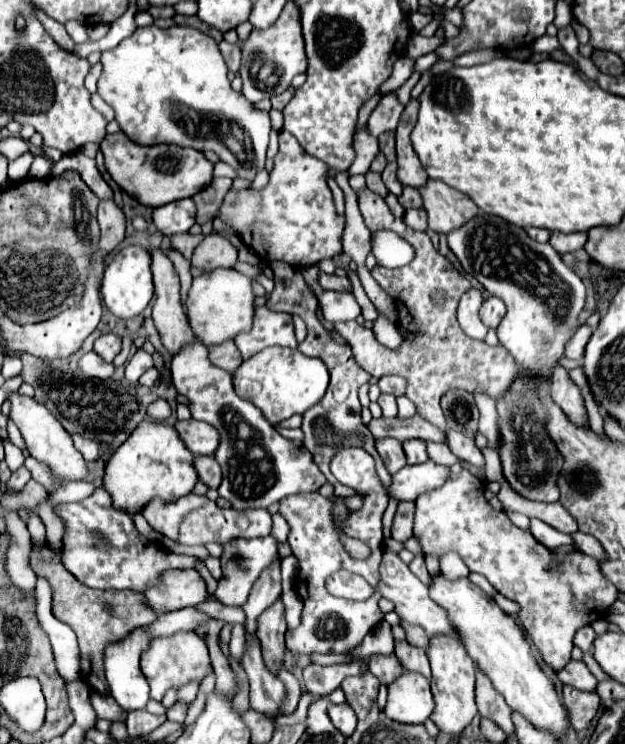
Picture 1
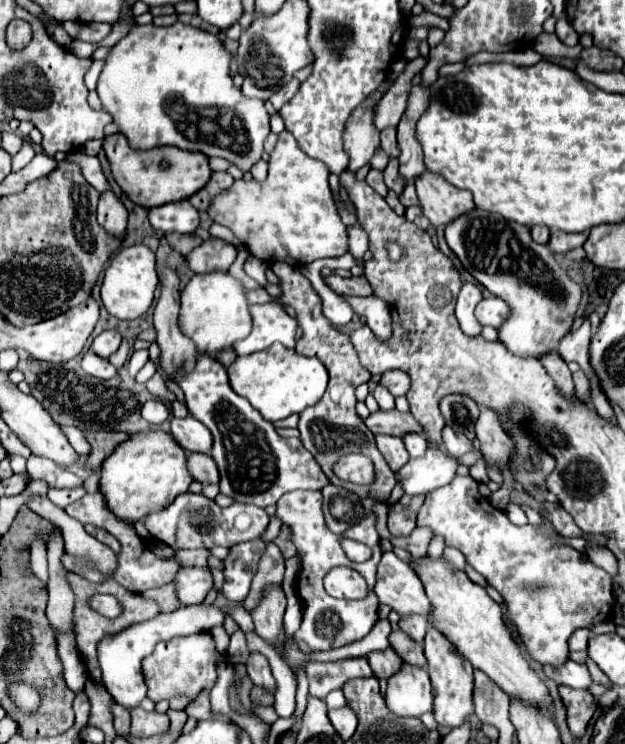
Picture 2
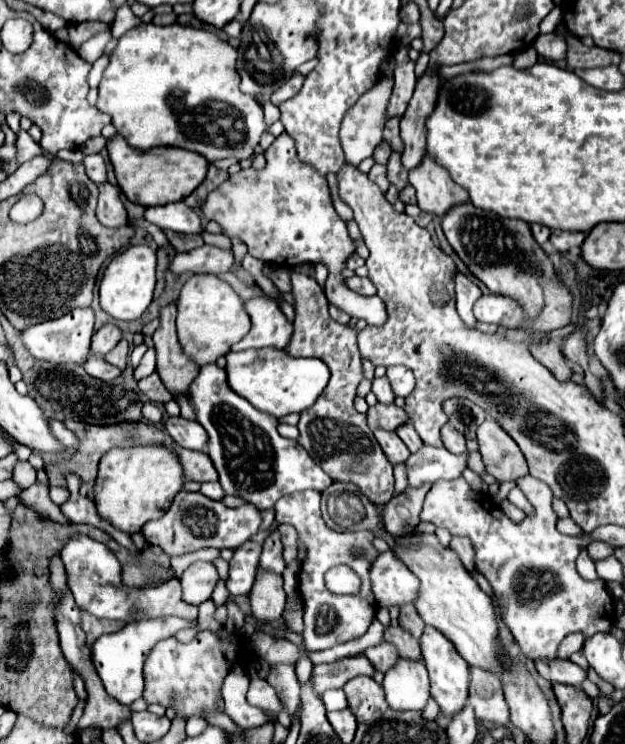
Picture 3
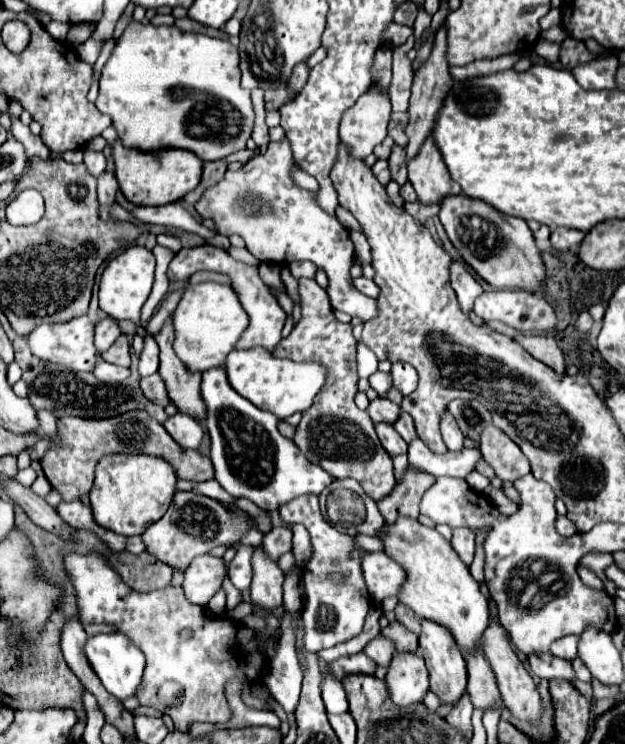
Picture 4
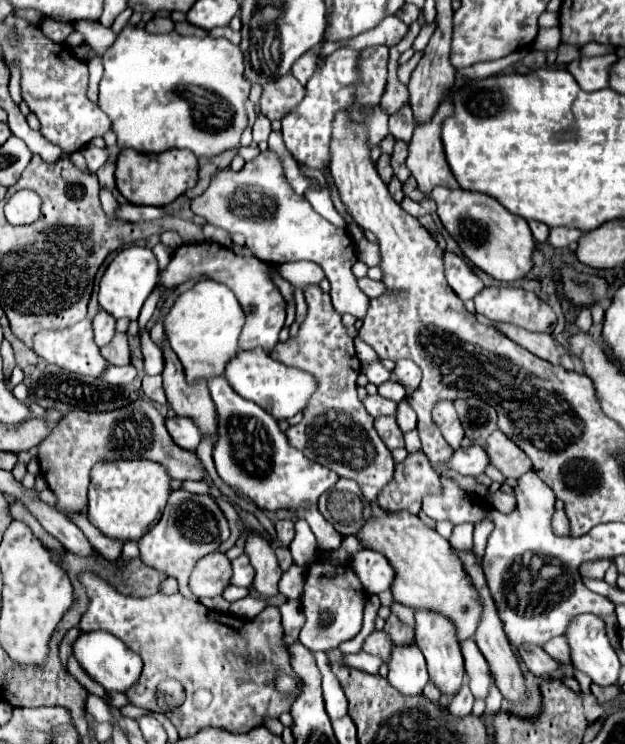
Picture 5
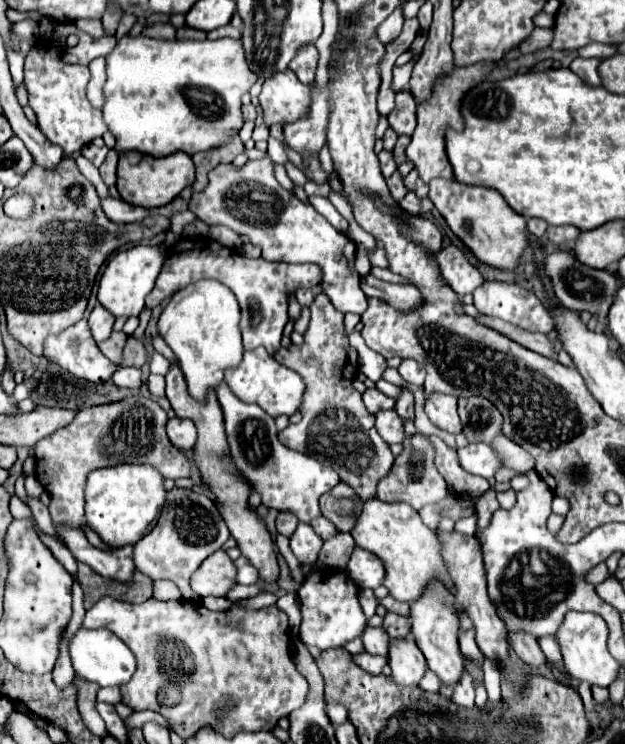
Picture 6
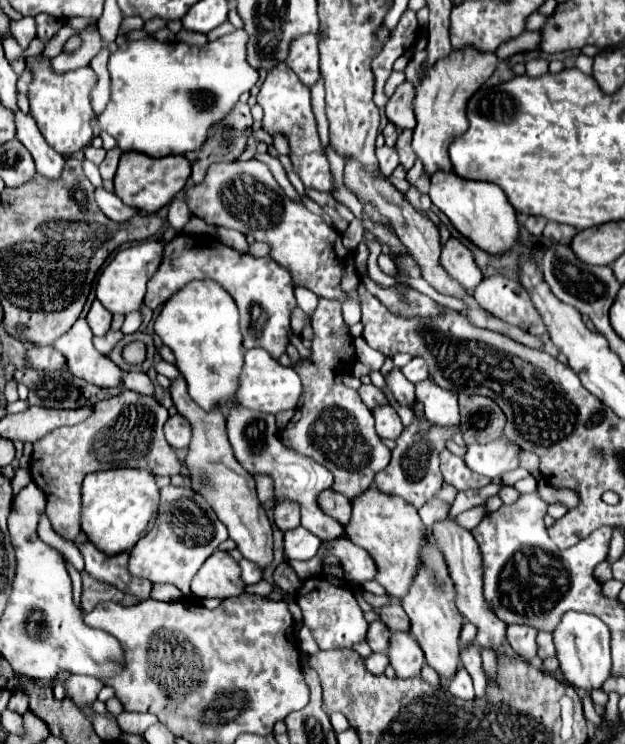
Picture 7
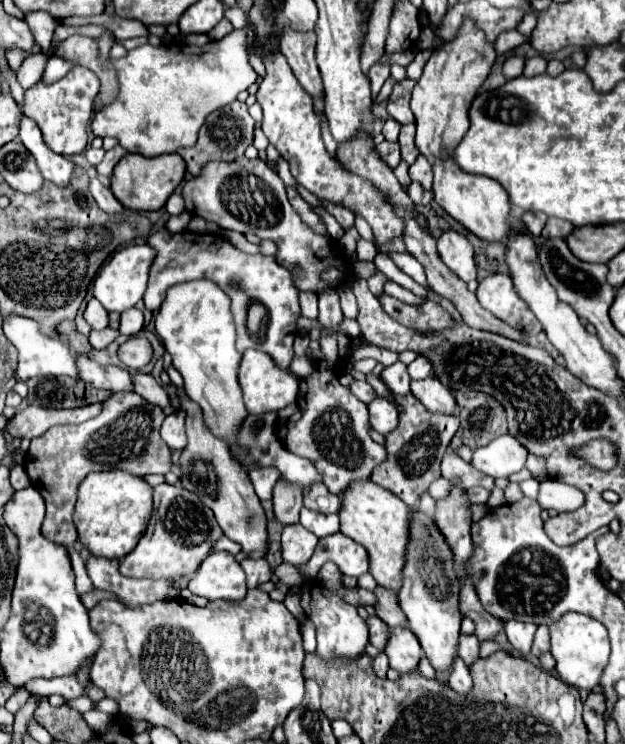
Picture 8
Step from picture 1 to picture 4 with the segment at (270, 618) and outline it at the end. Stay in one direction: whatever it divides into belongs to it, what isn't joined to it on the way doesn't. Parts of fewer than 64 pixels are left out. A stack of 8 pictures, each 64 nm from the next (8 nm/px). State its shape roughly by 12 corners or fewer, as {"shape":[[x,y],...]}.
{"shape":[[254,548],[252,602],[268,612],[282,604],[284,572]]}

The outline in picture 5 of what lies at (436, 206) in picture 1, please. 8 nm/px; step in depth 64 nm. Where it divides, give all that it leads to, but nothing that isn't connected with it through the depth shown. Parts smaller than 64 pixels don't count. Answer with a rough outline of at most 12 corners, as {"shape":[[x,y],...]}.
{"shape":[[452,96],[432,120],[416,126],[408,164],[418,188],[458,188],[446,162],[442,122],[452,116]]}

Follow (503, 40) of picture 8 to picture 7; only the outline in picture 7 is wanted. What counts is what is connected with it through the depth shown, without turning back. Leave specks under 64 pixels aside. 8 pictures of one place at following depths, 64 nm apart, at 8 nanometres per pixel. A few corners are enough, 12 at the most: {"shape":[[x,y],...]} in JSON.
{"shape":[[522,32],[502,42],[496,50],[500,60],[538,48],[538,32]]}

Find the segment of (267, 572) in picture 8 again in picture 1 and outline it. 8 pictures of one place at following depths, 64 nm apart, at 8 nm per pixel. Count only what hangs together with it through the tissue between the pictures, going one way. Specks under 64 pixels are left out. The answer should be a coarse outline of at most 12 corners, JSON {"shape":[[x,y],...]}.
{"shape":[[272,536],[232,540],[216,598],[242,606],[278,554]]}

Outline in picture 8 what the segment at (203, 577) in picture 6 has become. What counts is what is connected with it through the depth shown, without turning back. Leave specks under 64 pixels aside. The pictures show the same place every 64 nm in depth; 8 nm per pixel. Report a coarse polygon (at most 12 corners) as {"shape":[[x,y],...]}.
{"shape":[[228,552],[202,562],[188,590],[208,600],[242,600],[244,570]]}

